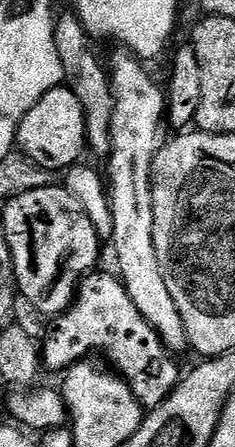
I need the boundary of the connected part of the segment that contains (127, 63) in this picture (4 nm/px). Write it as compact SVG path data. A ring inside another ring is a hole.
M116 50L110 63L110 79L112 81L112 98L115 101L112 110L112 152L108 155L106 167L106 189L112 211L111 247L116 247L116 264L120 267L119 279L130 294L134 306L138 306L138 314L154 326L158 338L168 347L169 352L180 354L183 348L189 347L186 326L182 316L178 314L178 306L174 306L174 298L170 298L170 290L166 290L166 281L162 279L162 266L158 266L158 254L154 254L154 206L152 205L152 163L162 147L160 140L160 124L166 120L166 96L152 76L144 68L137 57L127 50Z

